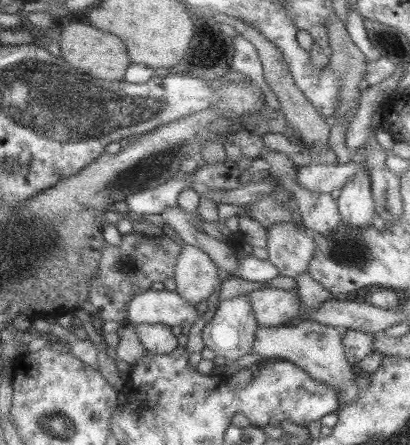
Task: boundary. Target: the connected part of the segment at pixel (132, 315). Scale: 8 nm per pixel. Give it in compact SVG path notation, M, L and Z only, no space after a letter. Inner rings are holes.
M151 290L132 294L126 320L135 324L192 325L198 321L195 304L189 304L175 290Z

